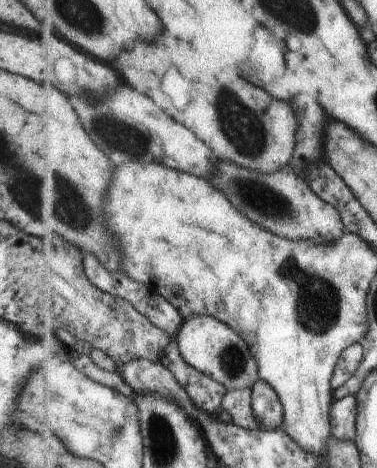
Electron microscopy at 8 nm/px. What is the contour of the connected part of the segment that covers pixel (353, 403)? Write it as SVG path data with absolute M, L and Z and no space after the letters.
M351 395L337 400L332 412L334 437L340 440L355 440L359 436L359 397Z

